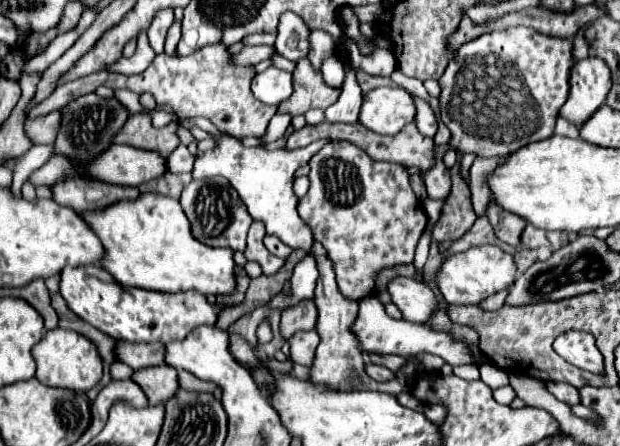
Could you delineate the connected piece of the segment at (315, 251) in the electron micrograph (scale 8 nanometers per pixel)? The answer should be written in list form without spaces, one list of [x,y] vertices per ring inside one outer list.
[[[314,241],[310,255],[314,255],[318,271],[320,271],[320,279],[318,279],[318,287],[316,287],[316,297],[314,303],[318,307],[318,323],[316,323],[316,331],[320,335],[320,345],[316,349],[316,359],[314,365],[310,369],[310,381],[312,383],[322,383],[328,385],[332,389],[362,389],[362,391],[382,391],[382,393],[390,393],[390,395],[398,395],[400,391],[406,389],[406,375],[402,371],[396,373],[394,379],[386,381],[386,383],[378,383],[372,381],[366,371],[364,371],[364,357],[362,351],[358,347],[358,341],[354,339],[352,331],[350,331],[350,323],[354,323],[354,315],[358,315],[358,301],[344,297],[338,291],[336,285],[336,275],[334,275],[334,267],[332,261],[328,257],[328,251],[324,249],[324,245],[320,241]]]

